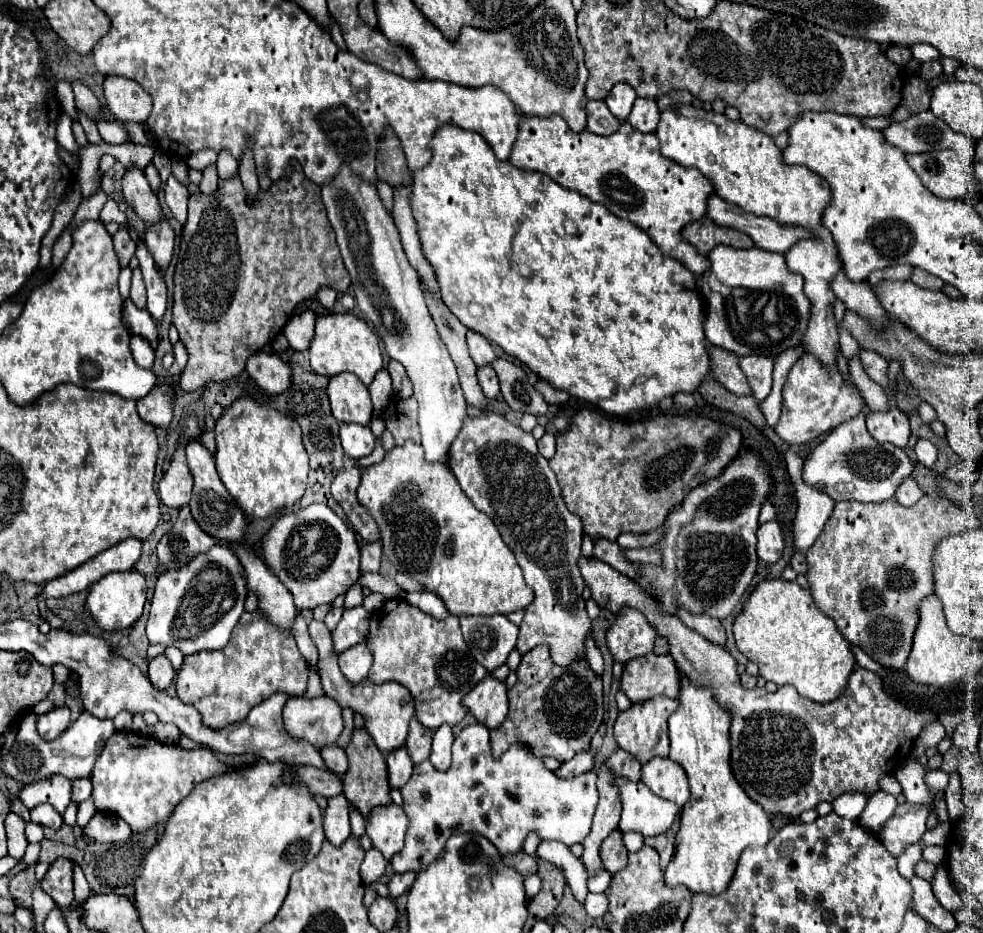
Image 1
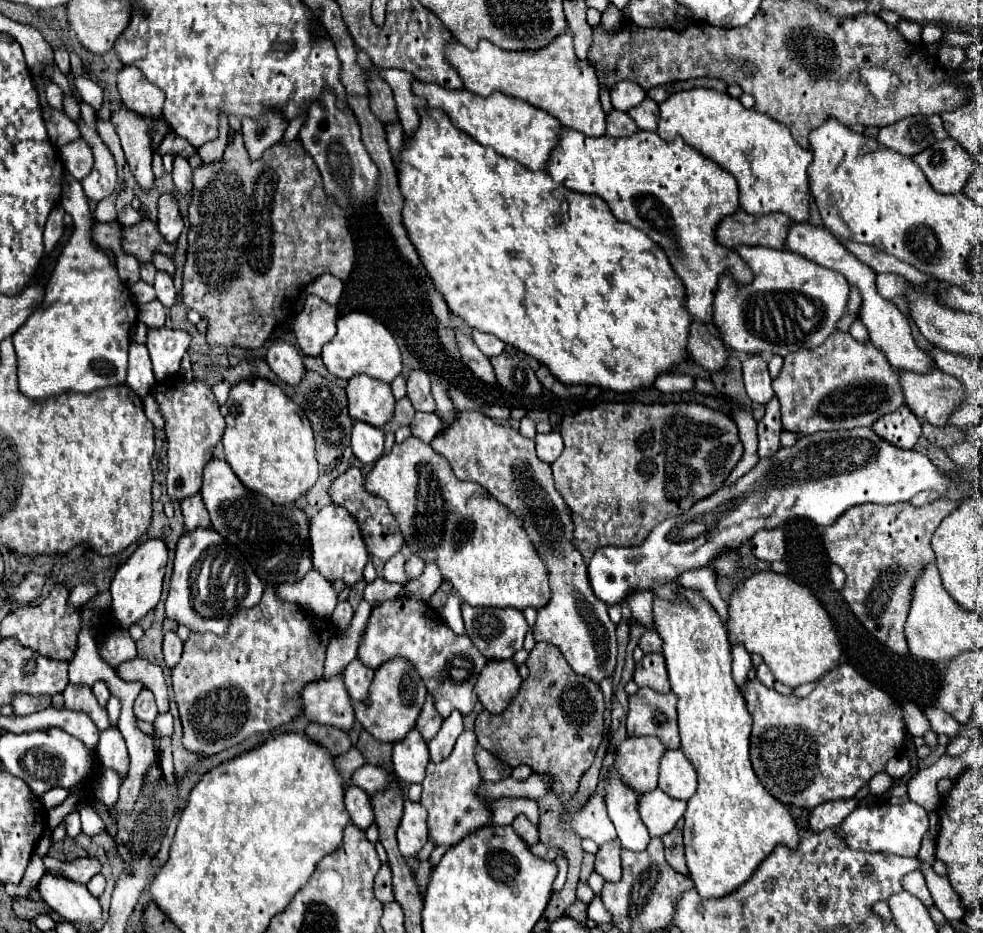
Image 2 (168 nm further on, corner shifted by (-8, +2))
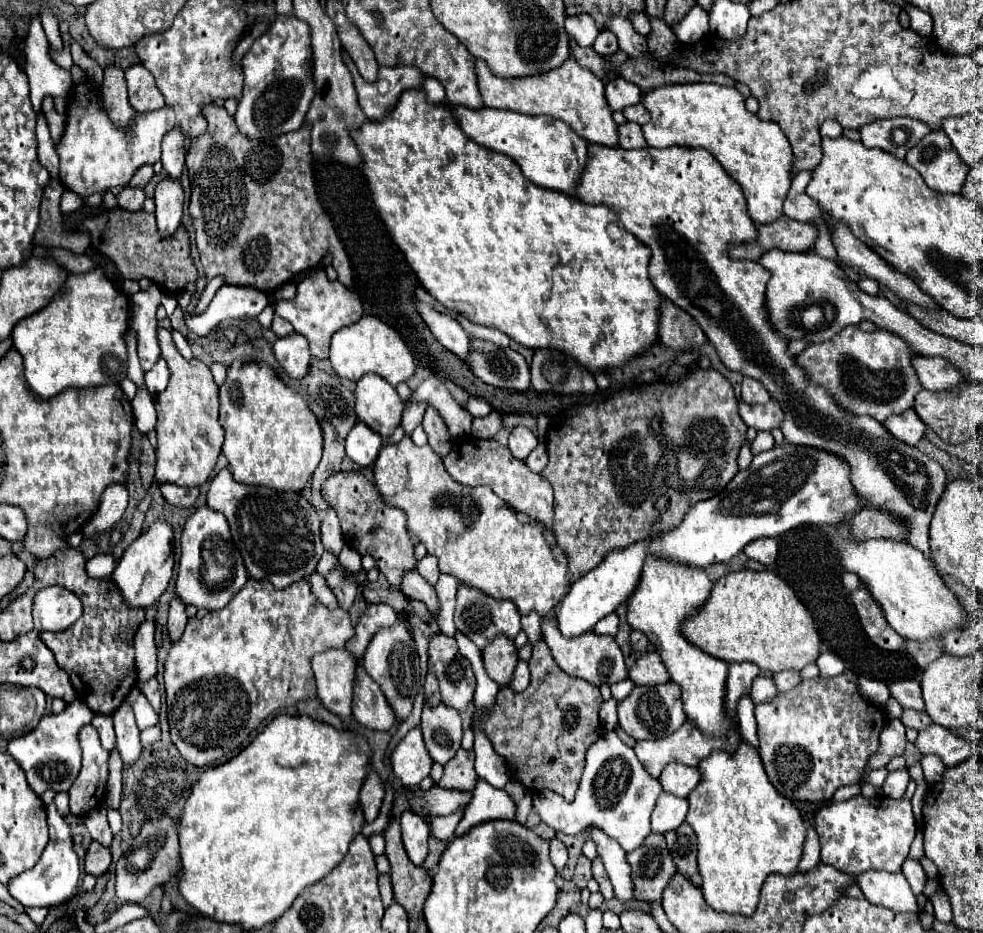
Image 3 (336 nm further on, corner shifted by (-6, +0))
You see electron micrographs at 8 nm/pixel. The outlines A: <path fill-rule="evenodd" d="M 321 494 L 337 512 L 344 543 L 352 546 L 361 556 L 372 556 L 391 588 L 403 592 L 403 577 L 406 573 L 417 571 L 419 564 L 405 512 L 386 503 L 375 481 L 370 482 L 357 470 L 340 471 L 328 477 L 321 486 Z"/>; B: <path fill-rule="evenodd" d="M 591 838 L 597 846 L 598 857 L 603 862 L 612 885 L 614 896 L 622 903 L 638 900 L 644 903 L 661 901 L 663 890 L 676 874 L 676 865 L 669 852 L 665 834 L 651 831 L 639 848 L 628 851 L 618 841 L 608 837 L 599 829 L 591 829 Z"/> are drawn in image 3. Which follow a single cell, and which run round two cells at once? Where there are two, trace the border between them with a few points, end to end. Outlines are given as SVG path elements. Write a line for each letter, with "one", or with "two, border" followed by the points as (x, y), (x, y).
A: one
B: two, border (627, 853), (626, 858), (632, 871), (635, 899)

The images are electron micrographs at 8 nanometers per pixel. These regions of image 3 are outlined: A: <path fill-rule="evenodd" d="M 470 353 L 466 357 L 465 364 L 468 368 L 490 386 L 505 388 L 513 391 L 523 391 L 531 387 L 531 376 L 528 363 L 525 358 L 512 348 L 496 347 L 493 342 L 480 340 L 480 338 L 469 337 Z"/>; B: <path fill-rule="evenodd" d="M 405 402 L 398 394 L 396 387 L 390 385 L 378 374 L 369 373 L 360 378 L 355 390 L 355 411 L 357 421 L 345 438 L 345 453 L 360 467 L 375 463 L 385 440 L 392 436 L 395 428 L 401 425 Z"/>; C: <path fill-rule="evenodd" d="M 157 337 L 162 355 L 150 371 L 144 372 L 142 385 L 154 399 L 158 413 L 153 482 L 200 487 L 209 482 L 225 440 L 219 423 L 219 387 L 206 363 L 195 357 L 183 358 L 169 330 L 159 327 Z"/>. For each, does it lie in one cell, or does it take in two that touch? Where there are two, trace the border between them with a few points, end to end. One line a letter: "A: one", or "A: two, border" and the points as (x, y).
A: one
B: two, border (357, 421), (363, 421), (384, 440)
C: two, border (161, 356), (165, 361), (169, 378), (166, 387), (154, 399)

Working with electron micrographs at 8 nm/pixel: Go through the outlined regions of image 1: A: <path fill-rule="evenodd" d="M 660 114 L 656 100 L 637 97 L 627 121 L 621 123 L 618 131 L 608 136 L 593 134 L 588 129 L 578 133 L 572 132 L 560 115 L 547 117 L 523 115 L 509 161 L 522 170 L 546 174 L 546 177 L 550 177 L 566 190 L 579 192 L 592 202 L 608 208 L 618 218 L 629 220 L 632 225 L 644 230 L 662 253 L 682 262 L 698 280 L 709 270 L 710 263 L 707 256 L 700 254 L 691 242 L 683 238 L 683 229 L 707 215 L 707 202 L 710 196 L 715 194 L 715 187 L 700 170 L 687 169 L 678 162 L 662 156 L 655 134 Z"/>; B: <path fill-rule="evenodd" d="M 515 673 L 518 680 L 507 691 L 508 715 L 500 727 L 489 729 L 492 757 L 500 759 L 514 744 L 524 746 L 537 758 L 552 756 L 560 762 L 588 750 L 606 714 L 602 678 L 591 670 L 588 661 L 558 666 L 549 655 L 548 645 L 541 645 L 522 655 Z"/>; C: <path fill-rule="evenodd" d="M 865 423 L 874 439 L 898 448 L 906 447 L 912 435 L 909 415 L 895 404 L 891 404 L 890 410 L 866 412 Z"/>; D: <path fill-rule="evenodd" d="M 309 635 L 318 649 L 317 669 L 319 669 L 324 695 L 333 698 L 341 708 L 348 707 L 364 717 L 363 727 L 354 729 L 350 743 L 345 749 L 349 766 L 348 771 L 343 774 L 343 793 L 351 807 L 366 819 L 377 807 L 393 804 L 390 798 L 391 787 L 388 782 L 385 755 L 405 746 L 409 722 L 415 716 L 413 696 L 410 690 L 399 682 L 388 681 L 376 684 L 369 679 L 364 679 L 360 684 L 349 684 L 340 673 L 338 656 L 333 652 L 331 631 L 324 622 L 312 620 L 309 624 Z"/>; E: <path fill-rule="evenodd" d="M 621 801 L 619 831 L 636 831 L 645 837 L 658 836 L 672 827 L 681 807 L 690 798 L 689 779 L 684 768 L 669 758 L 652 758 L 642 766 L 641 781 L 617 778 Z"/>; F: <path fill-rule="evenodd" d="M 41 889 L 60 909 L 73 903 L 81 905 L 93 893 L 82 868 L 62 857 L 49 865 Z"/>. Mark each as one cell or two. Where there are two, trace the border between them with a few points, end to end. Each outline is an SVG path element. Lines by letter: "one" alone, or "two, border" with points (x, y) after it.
A: two, border (627, 120), (642, 132), (654, 133)
B: one
C: one
D: two, border (363, 726), (375, 746), (384, 755)
E: two, border (641, 781), (655, 793), (673, 801), (680, 807)
F: two, border (75, 865), (72, 871), (74, 902)

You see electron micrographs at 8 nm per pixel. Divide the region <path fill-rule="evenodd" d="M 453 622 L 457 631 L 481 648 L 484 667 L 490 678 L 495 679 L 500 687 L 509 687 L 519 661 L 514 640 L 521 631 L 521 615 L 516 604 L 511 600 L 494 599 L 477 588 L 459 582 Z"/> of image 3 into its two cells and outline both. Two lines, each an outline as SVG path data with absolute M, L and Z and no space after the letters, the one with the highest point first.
M462 582L458 583L455 595L453 622L457 631L467 636L481 649L484 649L492 639L500 634L515 640L516 635L521 631L521 615L514 602L494 599L485 592Z
M500 634L481 651L484 667L490 678L495 679L500 687L509 687L519 661L514 640Z

